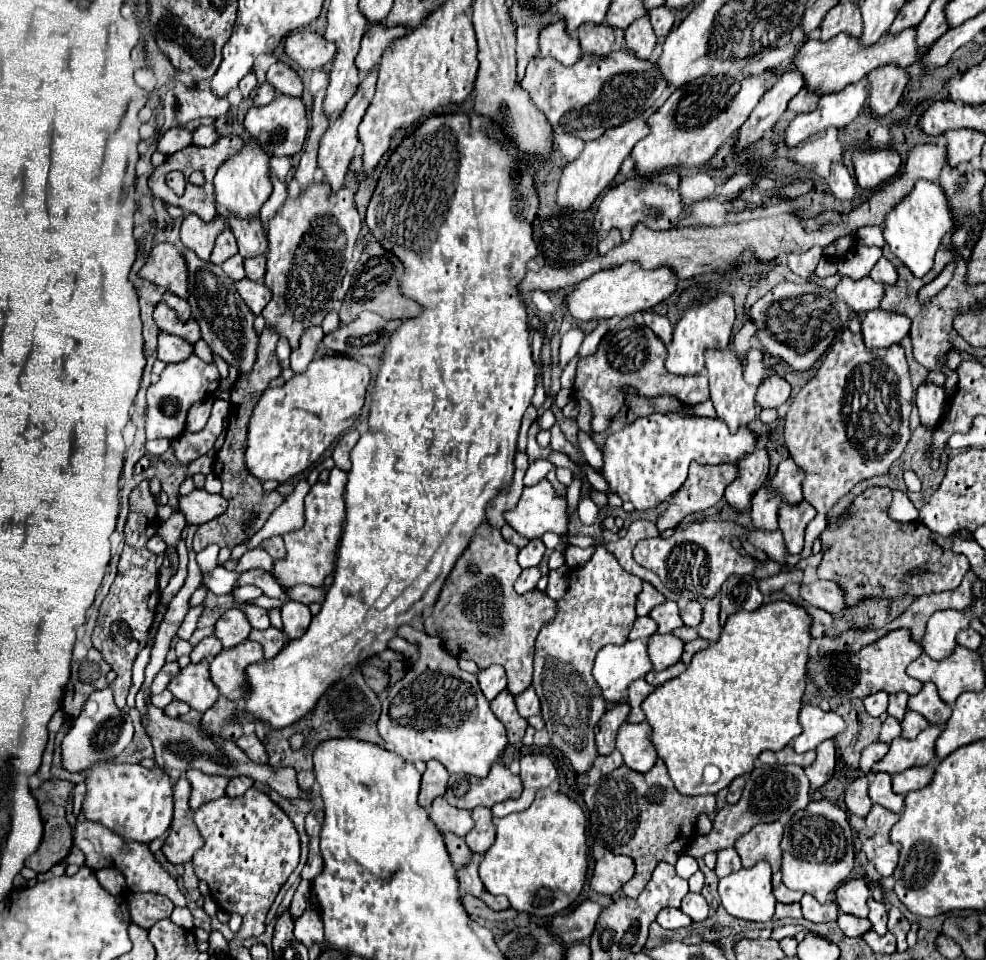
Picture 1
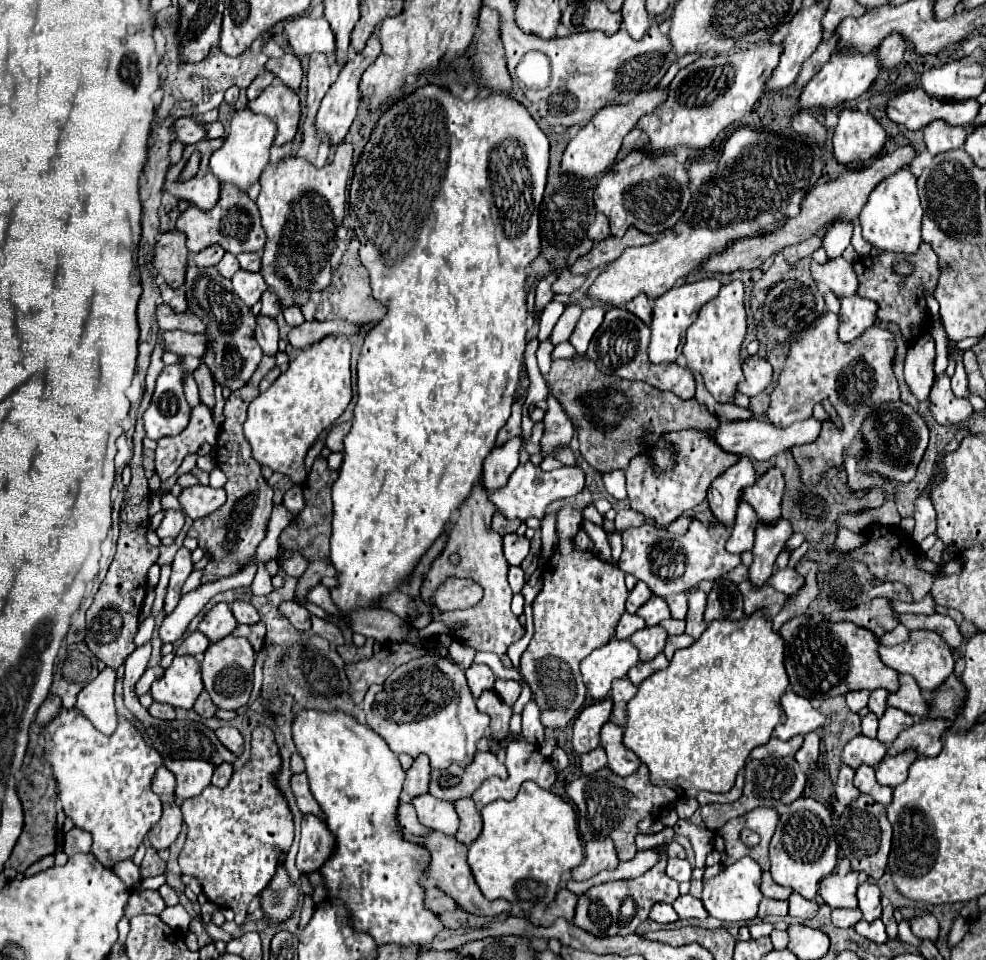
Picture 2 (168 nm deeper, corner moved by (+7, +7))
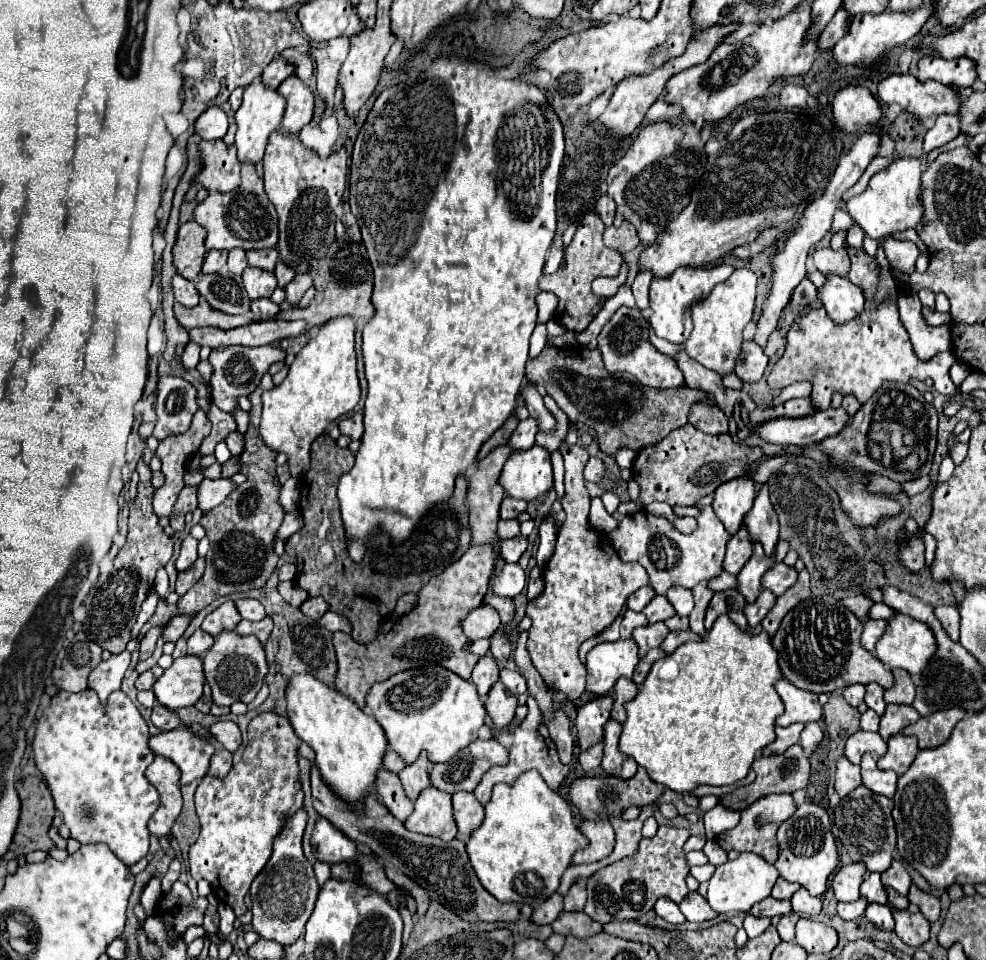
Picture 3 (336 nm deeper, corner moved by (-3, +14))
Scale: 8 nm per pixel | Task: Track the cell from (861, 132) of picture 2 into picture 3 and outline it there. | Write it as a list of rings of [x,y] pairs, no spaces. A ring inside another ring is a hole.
[[[864,86],[842,88],[836,94],[832,108],[834,108],[836,124],[846,134],[854,134],[860,128],[874,126],[882,118],[880,102]]]

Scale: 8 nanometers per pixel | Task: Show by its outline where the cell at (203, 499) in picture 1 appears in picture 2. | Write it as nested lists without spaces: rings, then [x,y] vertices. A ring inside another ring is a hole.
[[[204,485],[186,487],[180,493],[180,503],[184,507],[184,513],[190,519],[200,519],[200,517],[210,515],[224,501],[226,501],[226,491],[224,489],[214,489],[214,487],[204,487]]]

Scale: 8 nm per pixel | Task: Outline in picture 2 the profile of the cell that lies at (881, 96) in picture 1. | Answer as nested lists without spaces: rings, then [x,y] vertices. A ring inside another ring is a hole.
[[[890,33],[878,47],[878,57],[880,57],[882,69],[896,67],[902,61],[906,47],[908,47],[908,43],[904,41],[904,37],[900,33]]]

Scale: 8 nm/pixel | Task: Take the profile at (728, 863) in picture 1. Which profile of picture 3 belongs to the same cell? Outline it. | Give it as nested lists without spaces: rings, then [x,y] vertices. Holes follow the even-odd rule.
[[[708,840],[708,842],[706,842],[706,846],[704,846],[704,854],[708,856],[710,864],[714,864],[714,866],[724,864],[724,862],[728,860],[728,858],[726,858],[726,852],[718,846],[716,840]]]

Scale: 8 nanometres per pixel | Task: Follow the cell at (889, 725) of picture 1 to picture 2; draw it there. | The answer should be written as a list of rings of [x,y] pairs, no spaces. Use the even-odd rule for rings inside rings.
[[[868,713],[866,717],[862,717],[862,735],[866,737],[874,737],[876,735],[876,729],[878,729],[878,717]]]

